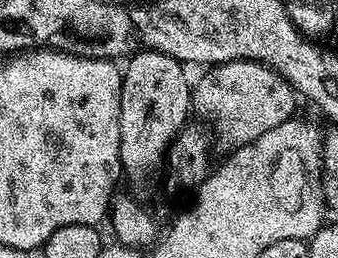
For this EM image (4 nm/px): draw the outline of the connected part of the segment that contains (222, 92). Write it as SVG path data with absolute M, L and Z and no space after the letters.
M228 61L222 65L214 65L208 71L202 72L198 81L192 86L193 103L192 112L209 121L217 121L217 137L228 147L246 145L263 131L271 131L271 127L279 127L279 123L290 120L297 109L298 94L283 80L280 73L258 61Z

